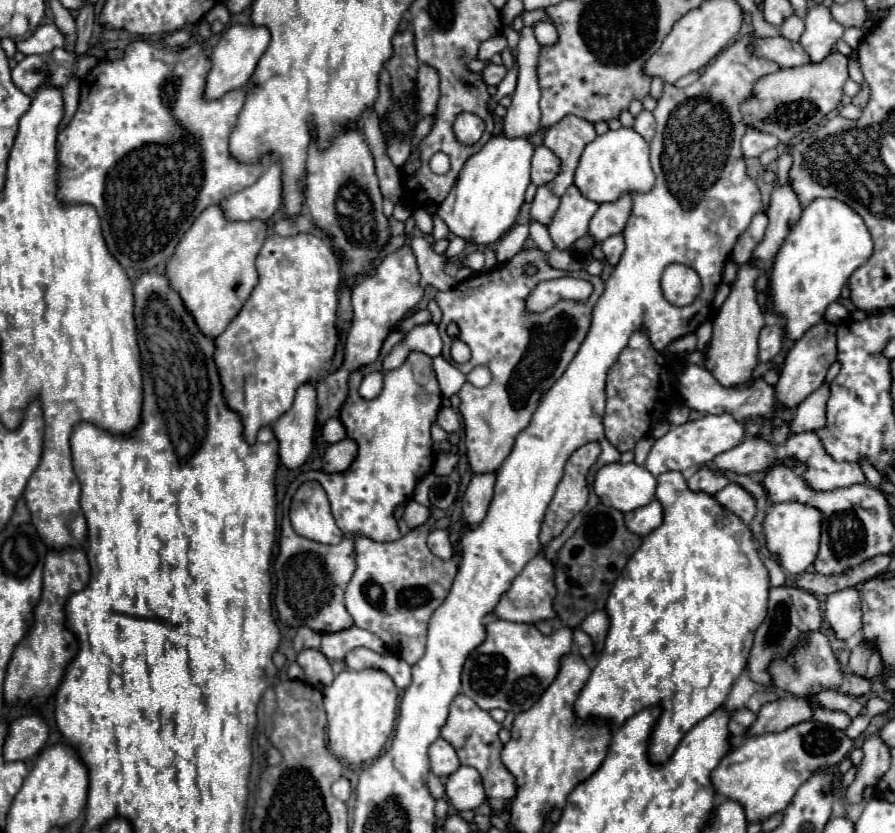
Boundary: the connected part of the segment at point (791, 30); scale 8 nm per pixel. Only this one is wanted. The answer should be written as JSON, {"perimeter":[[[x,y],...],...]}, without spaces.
{"perimeter":[[[797,14],[789,16],[789,18],[785,20],[785,24],[781,26],[781,34],[783,34],[787,40],[793,40],[793,42],[797,42],[797,40],[801,38],[803,30],[805,30],[805,20],[803,20],[801,16],[797,16]]]}

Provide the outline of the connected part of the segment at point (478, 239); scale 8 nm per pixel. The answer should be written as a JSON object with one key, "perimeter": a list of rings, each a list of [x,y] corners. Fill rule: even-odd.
{"perimeter":[[[505,134],[491,136],[489,142],[463,164],[463,168],[461,168],[457,180],[455,180],[453,190],[439,204],[437,216],[441,216],[445,220],[445,224],[449,226],[449,230],[455,236],[463,236],[465,240],[469,240],[473,244],[489,246],[489,244],[497,242],[515,224],[515,218],[517,218],[519,208],[523,204],[525,190],[527,190],[527,186],[531,182],[529,180],[531,156],[533,156],[533,146],[531,146],[529,138],[507,138]]]}

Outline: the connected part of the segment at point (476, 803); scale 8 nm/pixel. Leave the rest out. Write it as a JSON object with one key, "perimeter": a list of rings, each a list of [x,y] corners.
{"perimeter":[[[461,766],[447,778],[445,794],[449,802],[459,810],[475,810],[485,802],[485,790],[481,784],[481,776],[475,768]]]}

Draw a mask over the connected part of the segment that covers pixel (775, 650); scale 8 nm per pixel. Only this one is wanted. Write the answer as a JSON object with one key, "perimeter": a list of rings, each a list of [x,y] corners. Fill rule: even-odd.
{"perimeter":[[[791,586],[771,588],[769,590],[767,616],[755,632],[755,644],[751,648],[751,656],[749,656],[749,664],[747,664],[751,680],[755,680],[757,684],[767,688],[771,684],[771,678],[769,678],[769,672],[767,672],[771,660],[781,658],[791,648],[795,648],[801,632],[819,630],[819,628],[821,628],[821,608],[819,608],[817,598],[811,592],[805,592],[801,588],[791,588]]]}

